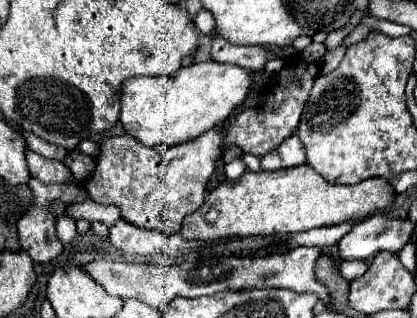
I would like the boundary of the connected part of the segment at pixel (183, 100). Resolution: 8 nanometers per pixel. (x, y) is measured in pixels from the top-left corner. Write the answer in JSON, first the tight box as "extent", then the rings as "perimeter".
{"extent":[121,61,253,145],"perimeter":[[[205,61],[205,63],[191,63],[187,67],[177,69],[173,75],[163,77],[131,77],[121,87],[121,125],[133,137],[137,137],[143,145],[181,145],[185,141],[193,141],[201,133],[221,127],[225,119],[241,107],[251,91],[253,73],[241,69],[239,65]]]}

